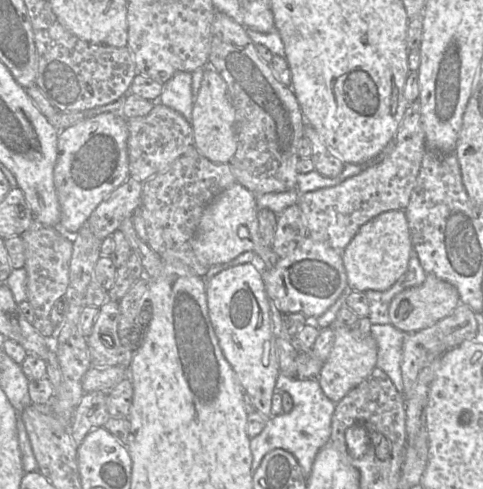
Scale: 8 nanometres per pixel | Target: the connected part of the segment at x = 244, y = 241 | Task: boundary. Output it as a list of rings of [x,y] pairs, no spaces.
[[[237,181],[217,194],[205,207],[191,239],[191,247],[198,261],[205,266],[227,263],[246,251],[255,252],[268,269],[273,268],[280,259],[272,247],[263,243],[259,235],[258,207],[254,195]]]

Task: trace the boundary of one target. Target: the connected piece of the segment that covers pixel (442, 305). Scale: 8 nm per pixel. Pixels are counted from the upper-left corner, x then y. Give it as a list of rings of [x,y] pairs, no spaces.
[[[427,274],[421,285],[405,289],[394,296],[388,308],[390,323],[403,333],[416,332],[450,315],[459,304],[459,293],[452,284]]]

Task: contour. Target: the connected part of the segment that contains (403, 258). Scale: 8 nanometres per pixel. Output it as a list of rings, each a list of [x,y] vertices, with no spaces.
[[[390,210],[379,214],[362,225],[342,251],[348,288],[361,292],[388,290],[407,270],[412,251],[404,210]]]

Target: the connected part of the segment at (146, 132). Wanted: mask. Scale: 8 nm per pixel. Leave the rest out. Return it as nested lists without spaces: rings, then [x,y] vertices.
[[[159,101],[144,117],[127,119],[128,160],[130,177],[143,183],[151,177],[166,172],[188,149],[194,147],[191,124],[177,111]]]

